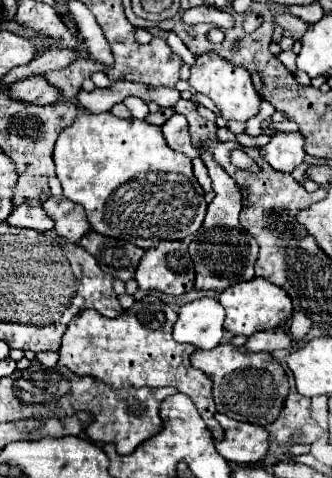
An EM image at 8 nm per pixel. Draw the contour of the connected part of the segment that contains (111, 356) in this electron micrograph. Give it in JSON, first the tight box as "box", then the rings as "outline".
{"box":[60,297,224,441],"outline":[[[144,297],[134,301],[132,309],[120,317],[104,317],[98,311],[80,311],[68,325],[60,347],[60,365],[70,367],[76,375],[92,375],[112,389],[122,387],[178,387],[180,393],[192,397],[202,419],[206,421],[216,441],[224,439],[222,427],[212,421],[216,405],[212,399],[212,381],[192,369],[190,355],[196,351],[190,343],[176,343],[172,339],[172,327],[176,323],[176,311],[158,297]]]}

